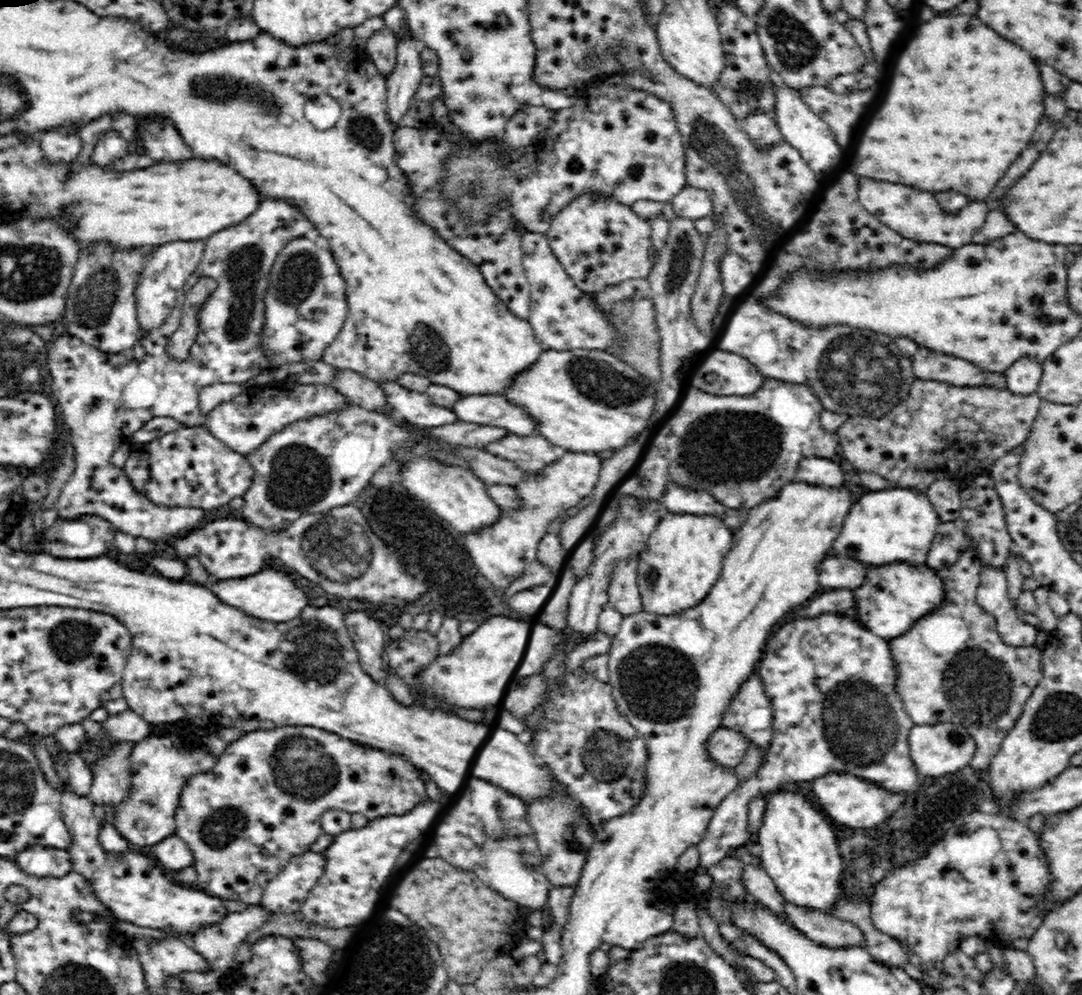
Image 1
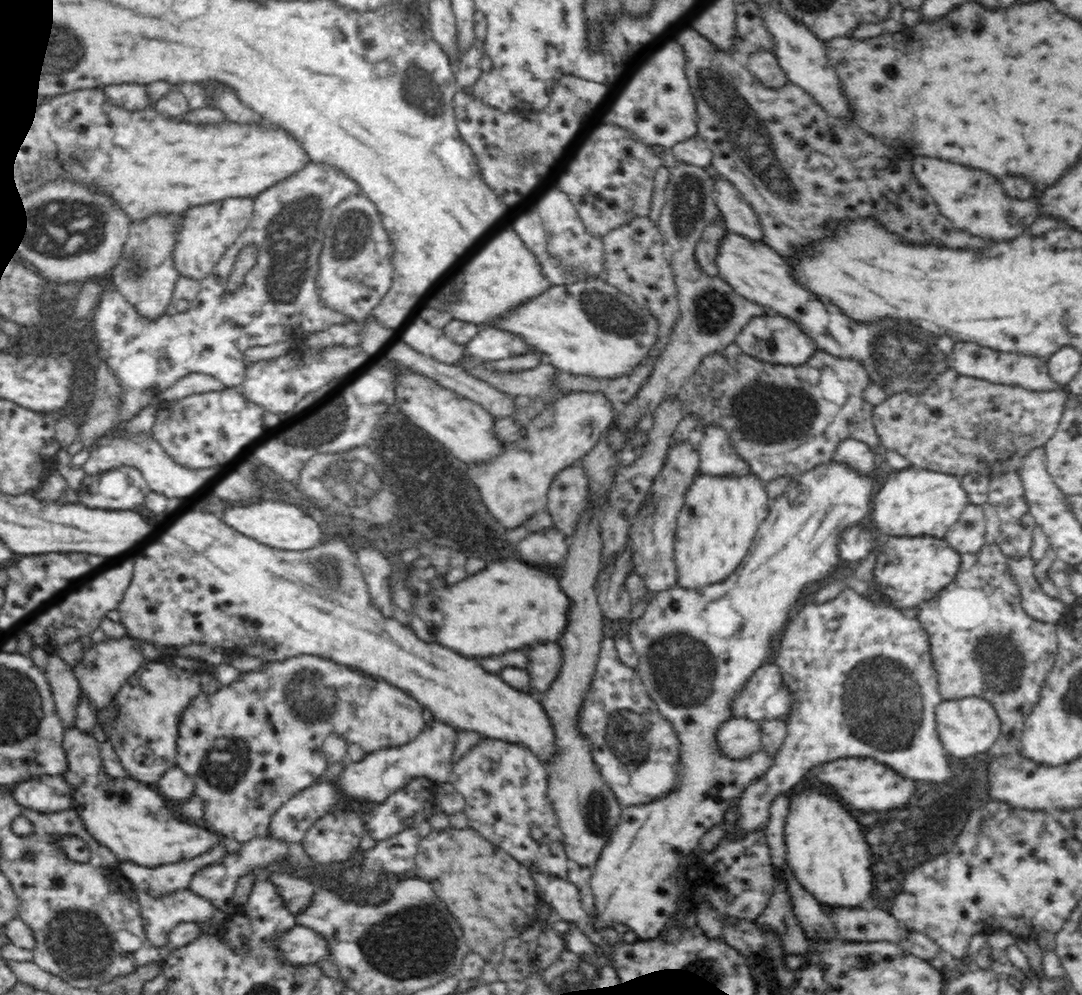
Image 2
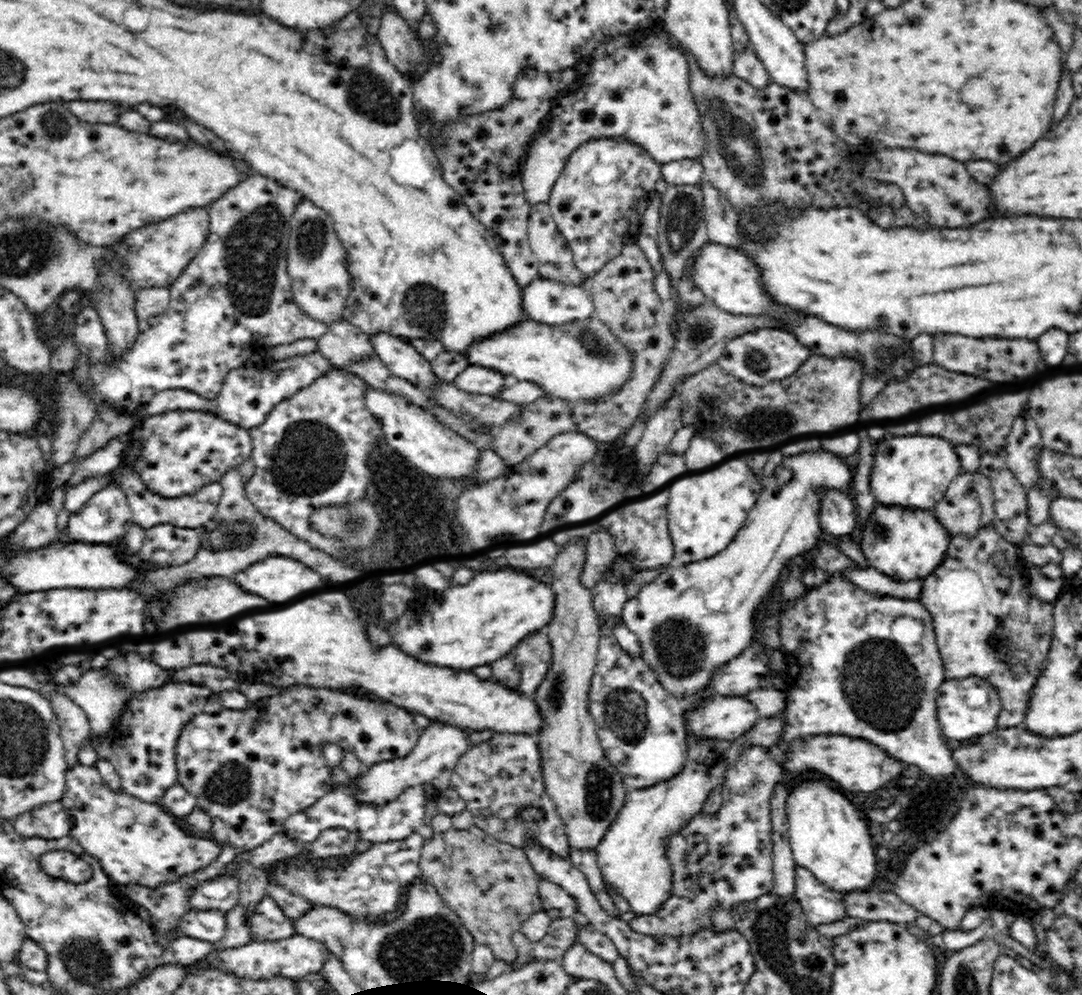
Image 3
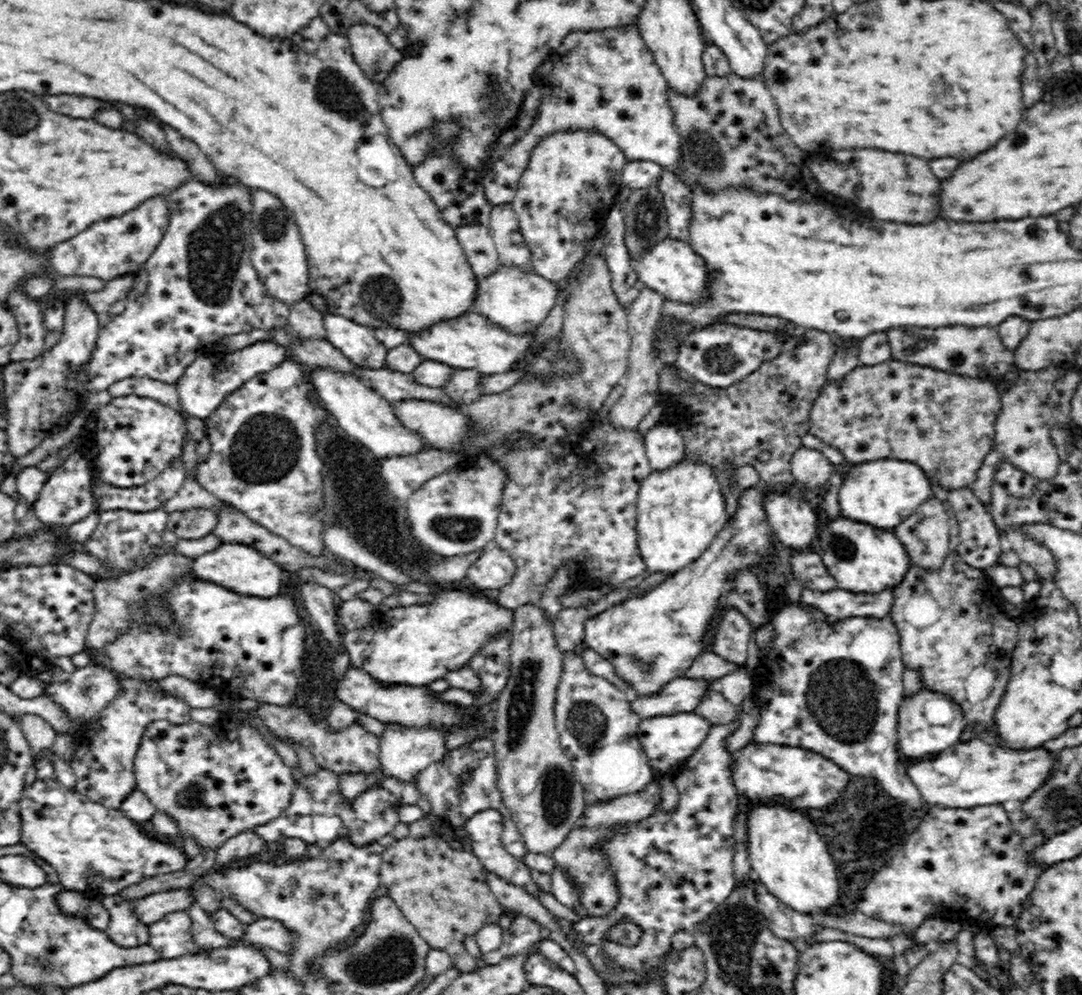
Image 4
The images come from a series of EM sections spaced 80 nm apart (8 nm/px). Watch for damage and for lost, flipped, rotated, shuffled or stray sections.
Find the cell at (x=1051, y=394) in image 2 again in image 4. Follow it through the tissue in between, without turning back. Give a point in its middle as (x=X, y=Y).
(x=944, y=422)

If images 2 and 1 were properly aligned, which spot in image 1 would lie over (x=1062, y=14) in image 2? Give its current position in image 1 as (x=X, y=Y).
(x=984, y=24)

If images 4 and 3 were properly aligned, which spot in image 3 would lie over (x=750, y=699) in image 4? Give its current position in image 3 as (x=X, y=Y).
(x=789, y=683)

